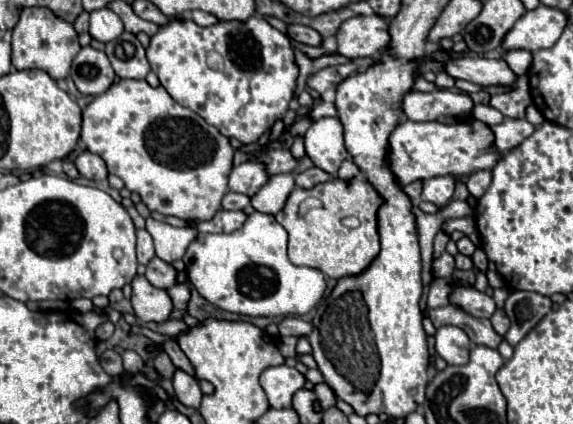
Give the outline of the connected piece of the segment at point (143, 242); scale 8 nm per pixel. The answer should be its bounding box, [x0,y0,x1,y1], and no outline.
[138,230,154,264]

